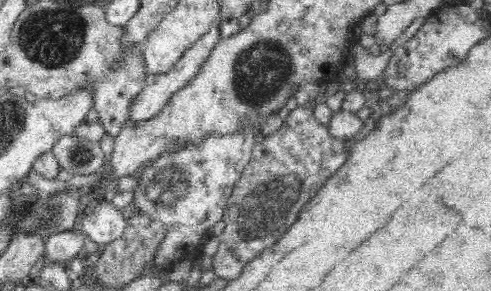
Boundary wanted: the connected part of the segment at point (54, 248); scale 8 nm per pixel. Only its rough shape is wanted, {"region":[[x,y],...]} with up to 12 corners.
{"region":[[65,230],[45,240],[44,258],[68,264],[77,257],[85,235]]}

